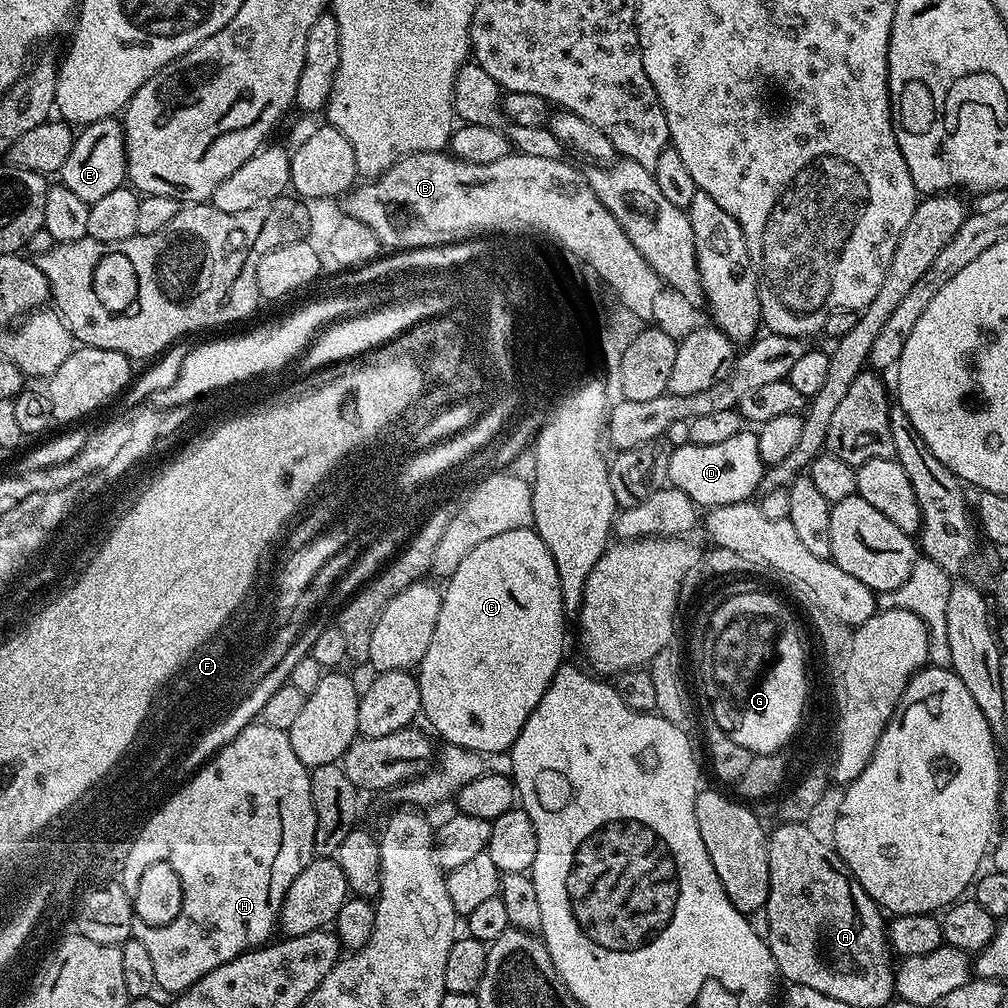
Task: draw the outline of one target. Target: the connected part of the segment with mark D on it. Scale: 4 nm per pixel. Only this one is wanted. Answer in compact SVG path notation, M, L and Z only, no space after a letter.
M742 430L734 434L734 438L726 438L726 442L717 442L714 446L687 443L673 447L668 453L667 483L682 490L682 494L689 496L701 509L707 510L745 503L755 493L765 469L766 465L758 454L756 432Z

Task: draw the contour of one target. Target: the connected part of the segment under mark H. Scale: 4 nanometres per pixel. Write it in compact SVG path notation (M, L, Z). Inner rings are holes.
M253 722L248 724L237 734L228 744L225 744L203 768L196 769L194 775L181 787L181 794L160 812L160 816L152 820L147 831L144 831L140 837L139 843L132 850L131 859L128 860L127 878L129 889L141 885L142 873L150 866L158 863L165 863L170 866L172 874L178 882L178 892L181 902L176 910L175 917L169 917L165 923L149 923L145 918L138 918L138 922L132 922L132 935L135 939L146 946L146 951L150 953L150 958L154 962L154 978L156 979L156 988L179 994L185 992L194 982L201 980L210 970L218 970L226 962L238 958L242 953L254 948L259 948L273 939L272 931L275 933L278 928L280 918L280 907L286 898L286 890L290 890L290 882L302 874L302 870L314 859L316 852L316 811L312 801L312 791L310 790L310 770L294 754L294 746L290 746L290 738L287 732L274 730L274 726L266 726L262 722Z

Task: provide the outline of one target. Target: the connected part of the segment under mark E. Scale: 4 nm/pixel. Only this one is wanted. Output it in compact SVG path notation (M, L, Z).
M109 118L93 124L83 125L72 141L70 158L62 162L58 173L59 183L71 190L77 198L82 198L91 206L110 194L110 190L118 190L125 183L128 174L128 163L124 150L124 126L119 119Z

